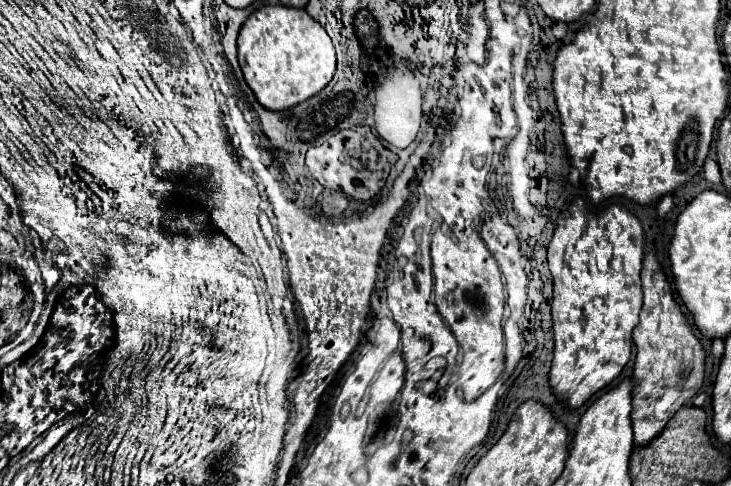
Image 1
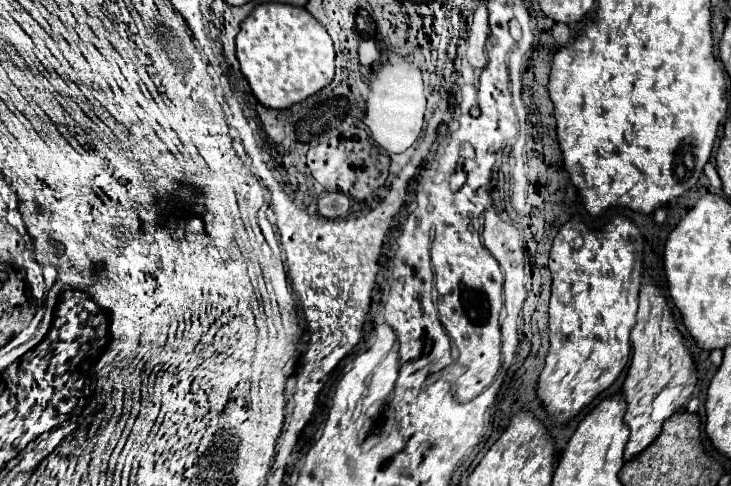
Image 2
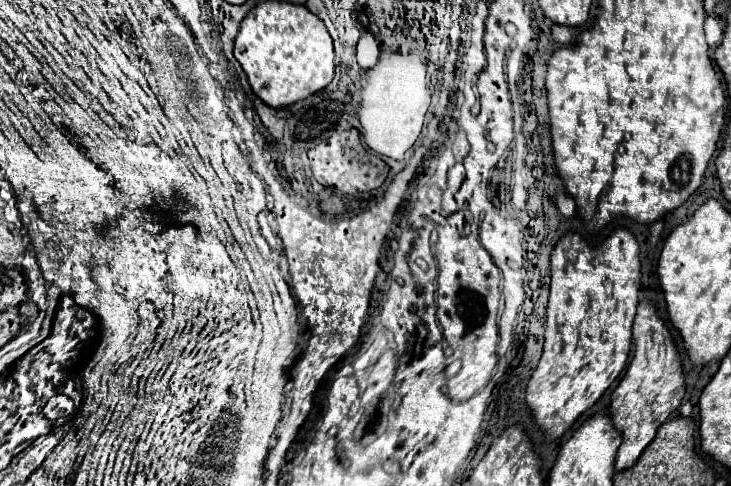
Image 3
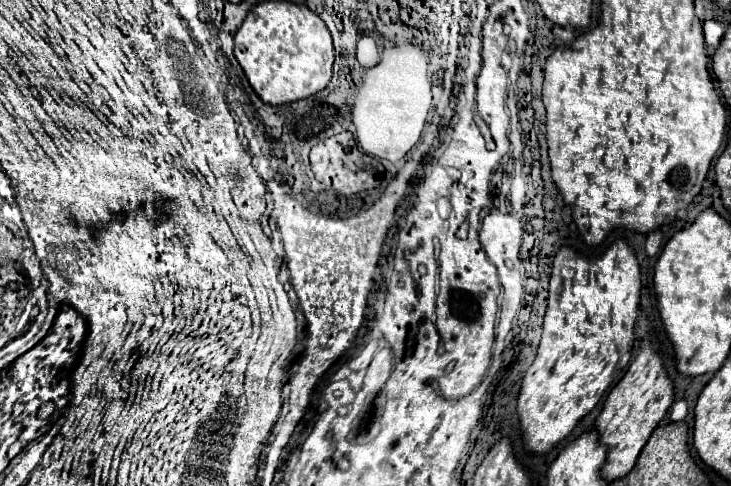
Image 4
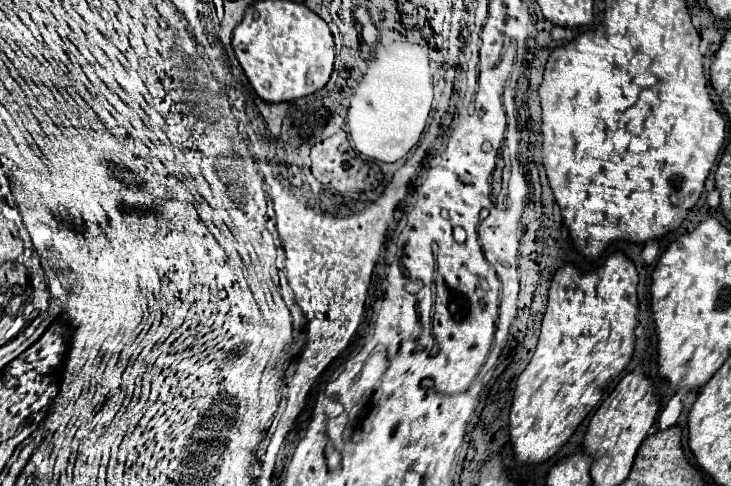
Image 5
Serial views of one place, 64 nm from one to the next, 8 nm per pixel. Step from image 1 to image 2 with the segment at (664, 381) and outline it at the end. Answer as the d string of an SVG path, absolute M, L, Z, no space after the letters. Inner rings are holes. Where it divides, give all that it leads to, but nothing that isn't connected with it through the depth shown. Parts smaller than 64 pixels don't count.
M652 282L644 284L640 290L640 306L630 340L634 354L620 390L626 400L624 422L630 428L630 438L624 448L626 462L632 460L632 456L638 456L660 434L662 424L686 404L688 396L696 388L696 366L692 362L690 350L676 328L672 310L662 296L662 290Z

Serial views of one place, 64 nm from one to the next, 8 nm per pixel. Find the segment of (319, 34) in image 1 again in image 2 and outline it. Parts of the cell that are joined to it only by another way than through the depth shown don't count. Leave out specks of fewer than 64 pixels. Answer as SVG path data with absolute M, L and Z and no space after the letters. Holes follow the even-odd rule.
M268 2L256 6L236 36L236 58L254 92L268 108L290 108L320 92L334 78L334 46L326 28L302 6Z

